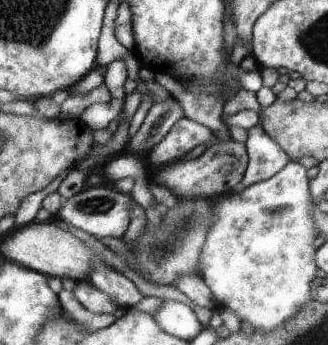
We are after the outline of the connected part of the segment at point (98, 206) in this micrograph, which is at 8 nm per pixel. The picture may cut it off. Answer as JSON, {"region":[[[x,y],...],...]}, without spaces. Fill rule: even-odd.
{"region":[[[87,186],[80,194],[73,195],[62,202],[56,218],[74,225],[76,229],[82,229],[96,238],[124,236],[130,223],[130,209],[133,207],[133,199],[125,193],[112,191],[110,187]]]}

